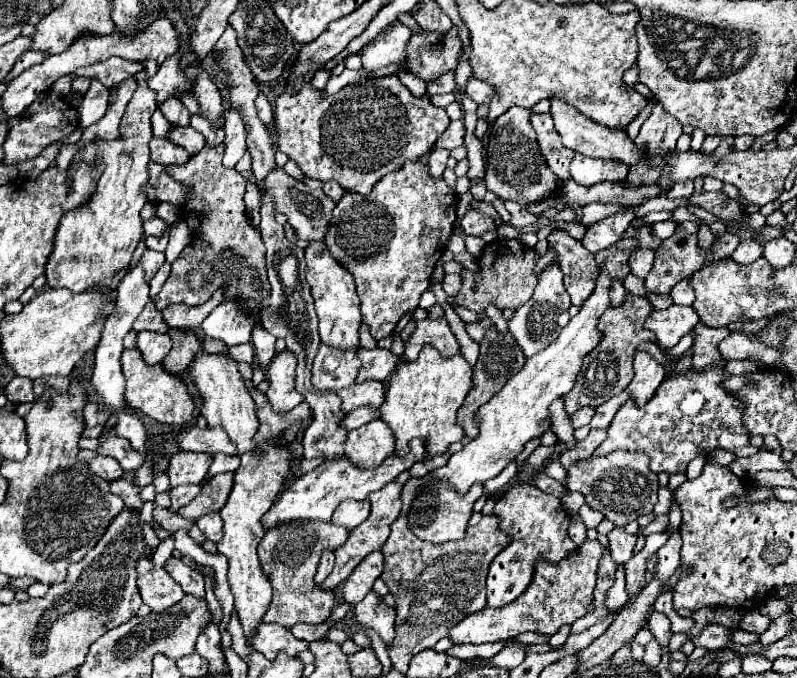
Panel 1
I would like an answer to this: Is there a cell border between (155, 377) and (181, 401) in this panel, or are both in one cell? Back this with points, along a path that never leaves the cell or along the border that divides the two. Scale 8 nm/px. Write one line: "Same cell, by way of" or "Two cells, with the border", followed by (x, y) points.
Same cell, by way of (168, 389)

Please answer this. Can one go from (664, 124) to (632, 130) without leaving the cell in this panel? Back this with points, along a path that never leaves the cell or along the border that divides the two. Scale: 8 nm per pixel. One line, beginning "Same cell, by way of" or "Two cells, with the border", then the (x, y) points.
Two cells, with the border (635, 140), (641, 131), (641, 126), (651, 115), (656, 103)

